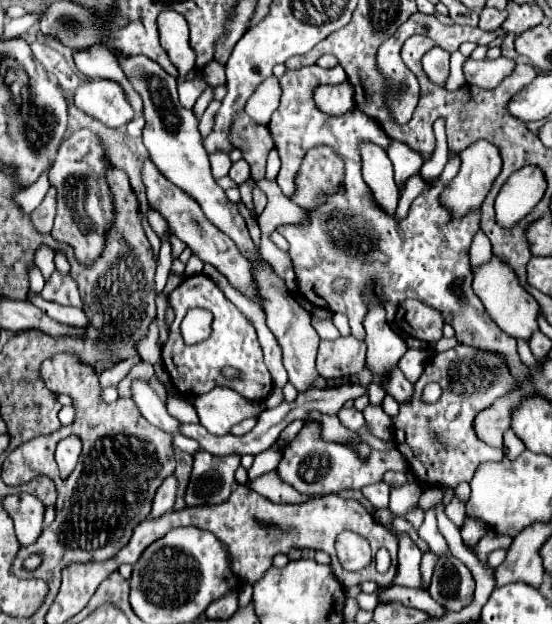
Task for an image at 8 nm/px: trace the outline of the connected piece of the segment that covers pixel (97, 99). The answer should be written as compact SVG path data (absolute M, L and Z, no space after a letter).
M109 79L81 83L75 91L75 105L111 129L119 129L133 119L133 109L123 87Z

